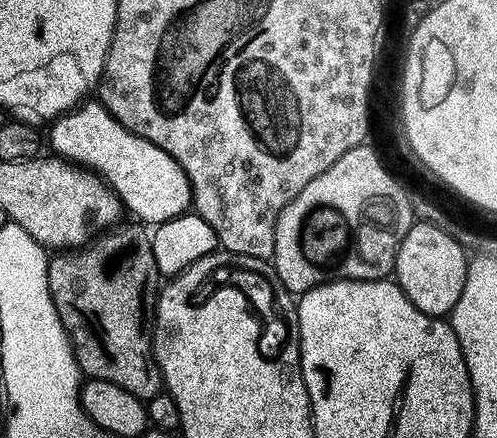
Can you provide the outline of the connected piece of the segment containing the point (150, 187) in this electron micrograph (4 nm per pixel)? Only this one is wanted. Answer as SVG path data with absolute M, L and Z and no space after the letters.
M84 100L71 112L50 122L49 129L50 152L98 173L119 196L122 208L135 216L132 218L154 227L192 208L191 184L180 165L165 151L161 151L161 147L141 139L117 123L102 101Z

